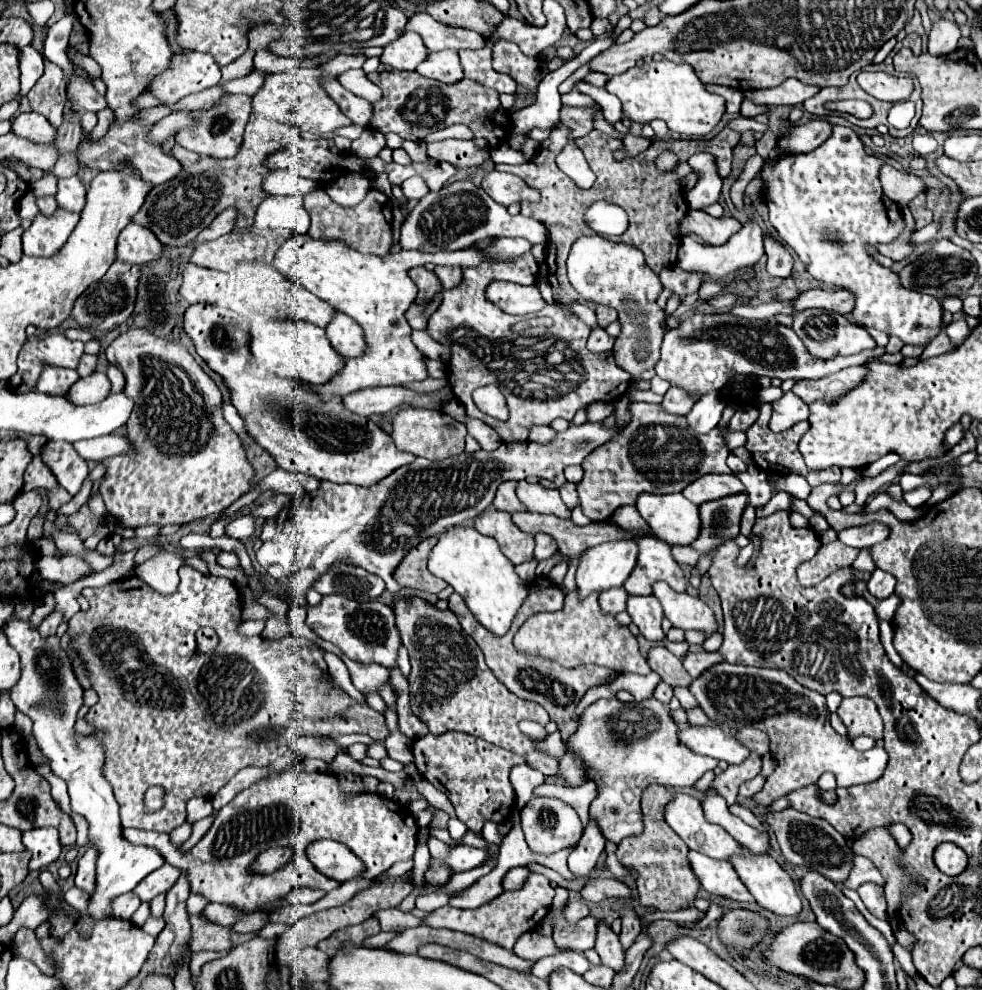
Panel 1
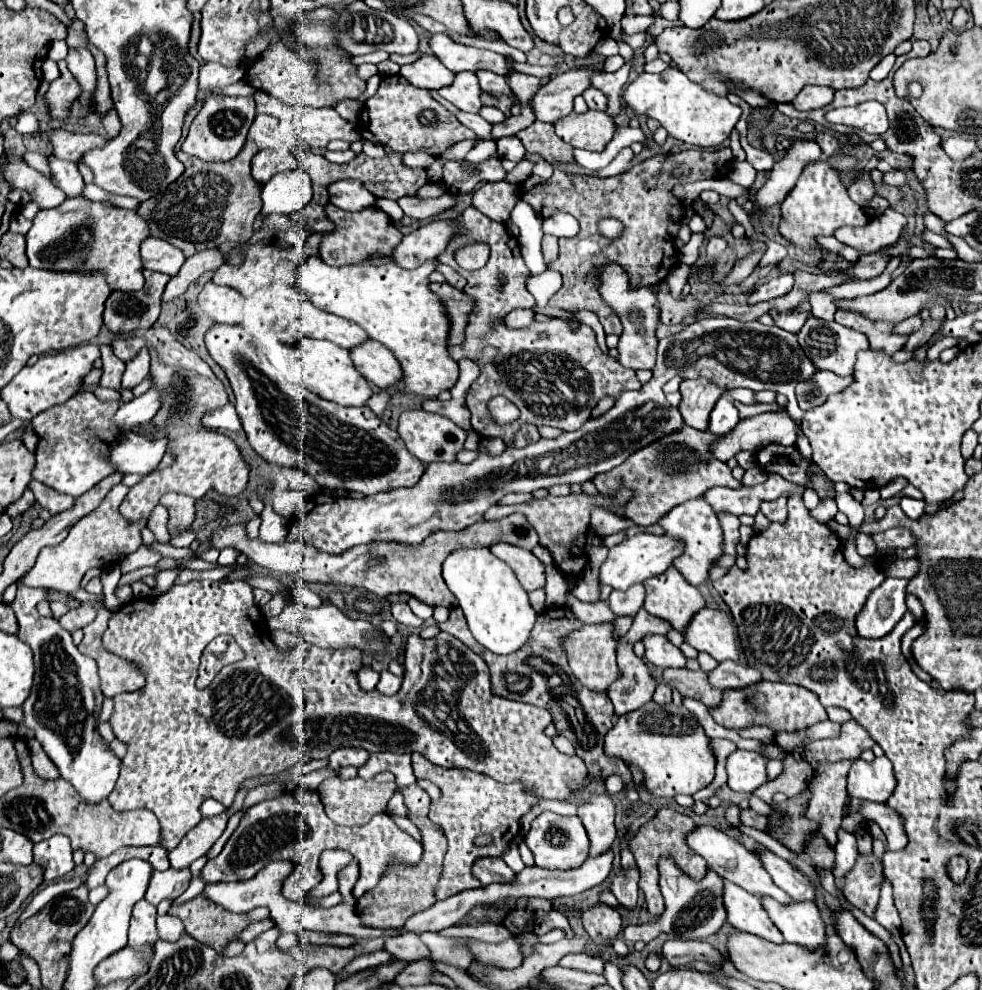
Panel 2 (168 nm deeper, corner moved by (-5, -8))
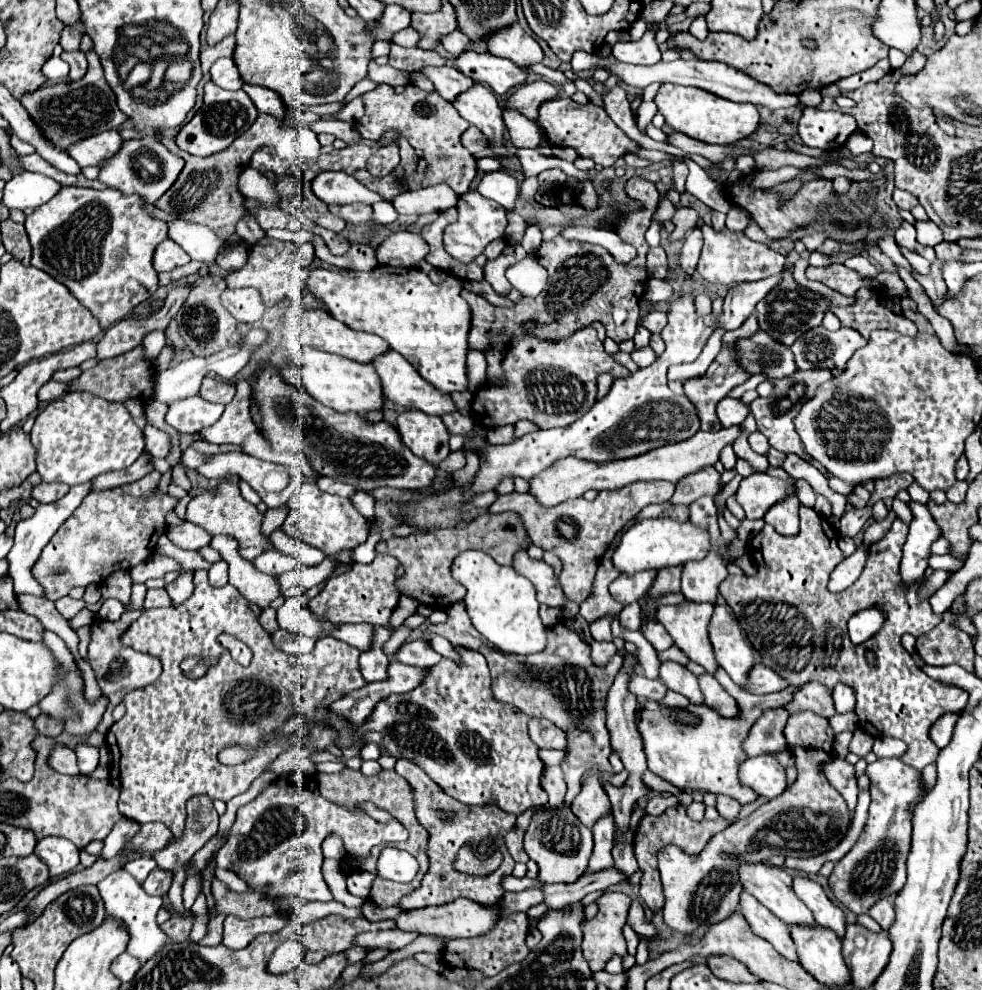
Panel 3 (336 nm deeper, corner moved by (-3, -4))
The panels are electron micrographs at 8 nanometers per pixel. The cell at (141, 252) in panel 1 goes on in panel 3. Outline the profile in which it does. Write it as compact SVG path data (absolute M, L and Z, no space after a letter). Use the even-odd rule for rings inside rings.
M166 238L158 248L156 248L156 254L154 254L154 268L158 272L170 272L178 266L184 266L190 262L190 256L176 244L172 242L170 238Z

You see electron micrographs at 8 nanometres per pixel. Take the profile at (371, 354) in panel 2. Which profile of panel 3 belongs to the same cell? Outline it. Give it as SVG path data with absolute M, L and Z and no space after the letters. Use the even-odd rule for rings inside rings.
M392 350L392 354L384 354L384 358L378 358L376 362L372 362L372 366L376 368L378 376L382 378L382 388L388 400L392 400L398 406L404 408L416 408L422 410L426 414L434 414L434 416L444 416L456 410L456 404L452 400L452 396L448 392L440 392L438 388L434 388L432 384L428 384L412 366L410 362L406 362L404 356L400 356L398 352Z

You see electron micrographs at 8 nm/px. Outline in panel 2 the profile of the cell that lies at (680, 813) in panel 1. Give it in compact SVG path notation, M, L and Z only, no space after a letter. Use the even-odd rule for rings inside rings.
M702 824L702 826L696 826L688 836L686 836L686 844L690 846L690 850L694 850L696 854L700 854L706 862L708 862L708 868L714 870L716 874L720 874L722 878L742 886L744 890L748 890L750 894L756 894L756 896L772 896L774 900L786 904L786 902L792 902L792 898L780 890L778 886L774 886L770 874L766 874L766 870L762 870L762 862L758 862L758 858L754 858L754 854L750 854L750 850L746 850L740 842L736 842L734 838L726 836L722 830L714 828L714 826L708 826L708 824Z

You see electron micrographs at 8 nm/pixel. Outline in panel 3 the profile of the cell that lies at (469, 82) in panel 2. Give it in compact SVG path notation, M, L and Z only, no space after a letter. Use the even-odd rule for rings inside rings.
M476 84L468 94L460 94L456 98L454 108L482 134L488 138L488 146L494 152L494 158L508 158L510 152L504 146L504 118L502 108L498 106L498 100L490 88L484 88L482 84Z

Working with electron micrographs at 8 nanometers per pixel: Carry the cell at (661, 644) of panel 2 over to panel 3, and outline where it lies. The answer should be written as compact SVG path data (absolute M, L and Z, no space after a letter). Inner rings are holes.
M664 662L660 664L660 680L668 686L668 690L674 690L690 700L690 704L704 704L704 696L700 692L700 686L696 684L696 676L688 672L684 666L676 662Z

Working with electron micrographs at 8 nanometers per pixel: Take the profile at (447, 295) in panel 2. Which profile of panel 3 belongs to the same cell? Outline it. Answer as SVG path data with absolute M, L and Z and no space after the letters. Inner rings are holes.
M632 176L626 184L628 198L644 204L642 210L626 214L622 220L614 220L616 232L638 250L638 256L628 264L620 266L614 258L600 246L566 240L562 236L544 242L536 252L538 262L548 270L548 286L536 298L522 298L512 308L496 308L482 296L464 290L464 300L472 306L472 334L470 334L470 348L488 352L494 344L492 338L504 334L502 350L506 350L524 330L528 324L544 326L544 340L562 340L570 338L574 332L590 326L592 322L602 322L606 326L608 336L614 342L624 342L636 334L638 318L640 318L640 296L644 294L648 272L646 272L646 254L648 242L644 238L650 218L658 206L660 194L656 186L644 178Z

